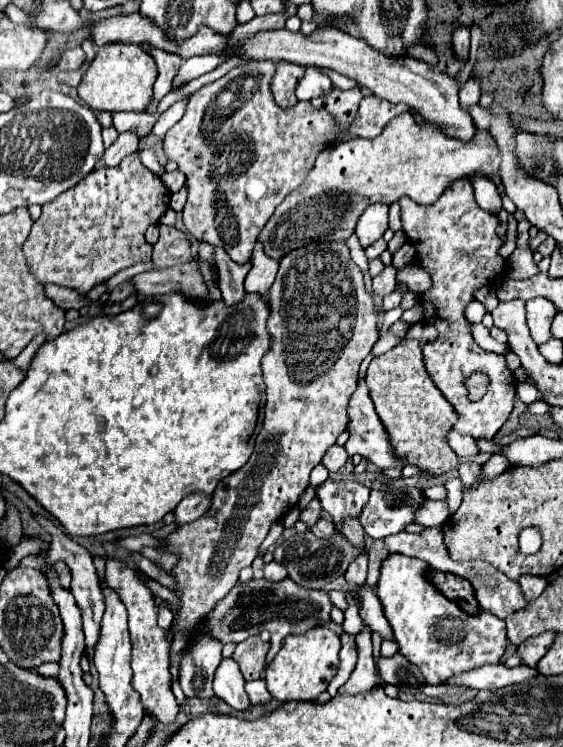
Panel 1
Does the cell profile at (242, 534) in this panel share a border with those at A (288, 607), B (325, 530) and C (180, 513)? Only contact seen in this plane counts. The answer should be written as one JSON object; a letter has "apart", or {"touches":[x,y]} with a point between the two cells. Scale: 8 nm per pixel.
{"A":{"touches":[210,612]},"B":"apart","C":{"touches":[199,516]}}

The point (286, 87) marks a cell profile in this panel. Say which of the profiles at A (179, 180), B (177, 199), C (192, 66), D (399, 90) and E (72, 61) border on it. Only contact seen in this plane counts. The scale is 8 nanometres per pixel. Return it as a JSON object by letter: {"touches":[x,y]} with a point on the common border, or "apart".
{"A":"apart","B":"apart","C":"apart","D":{"touches":[291,62]},"E":"apart"}

